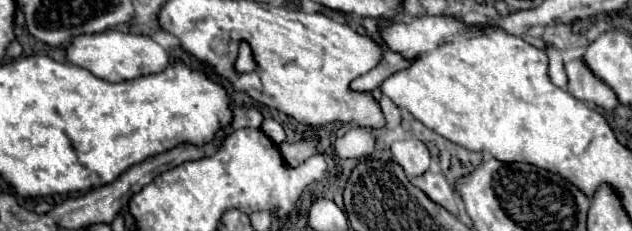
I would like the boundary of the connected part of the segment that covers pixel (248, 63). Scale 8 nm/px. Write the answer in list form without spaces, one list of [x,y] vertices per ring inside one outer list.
[[[241,44],[239,56],[237,56],[237,62],[235,62],[235,68],[237,68],[237,72],[253,72],[255,70],[255,60],[251,56],[249,44]]]

